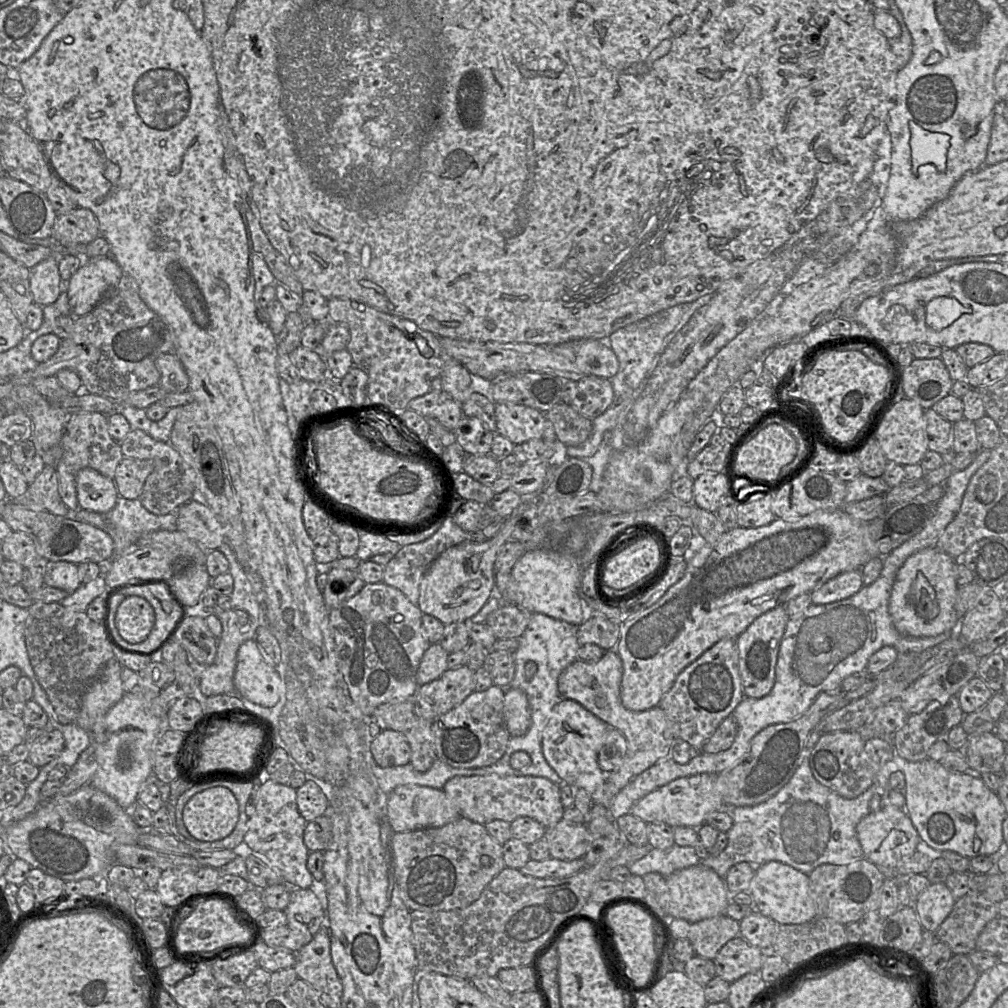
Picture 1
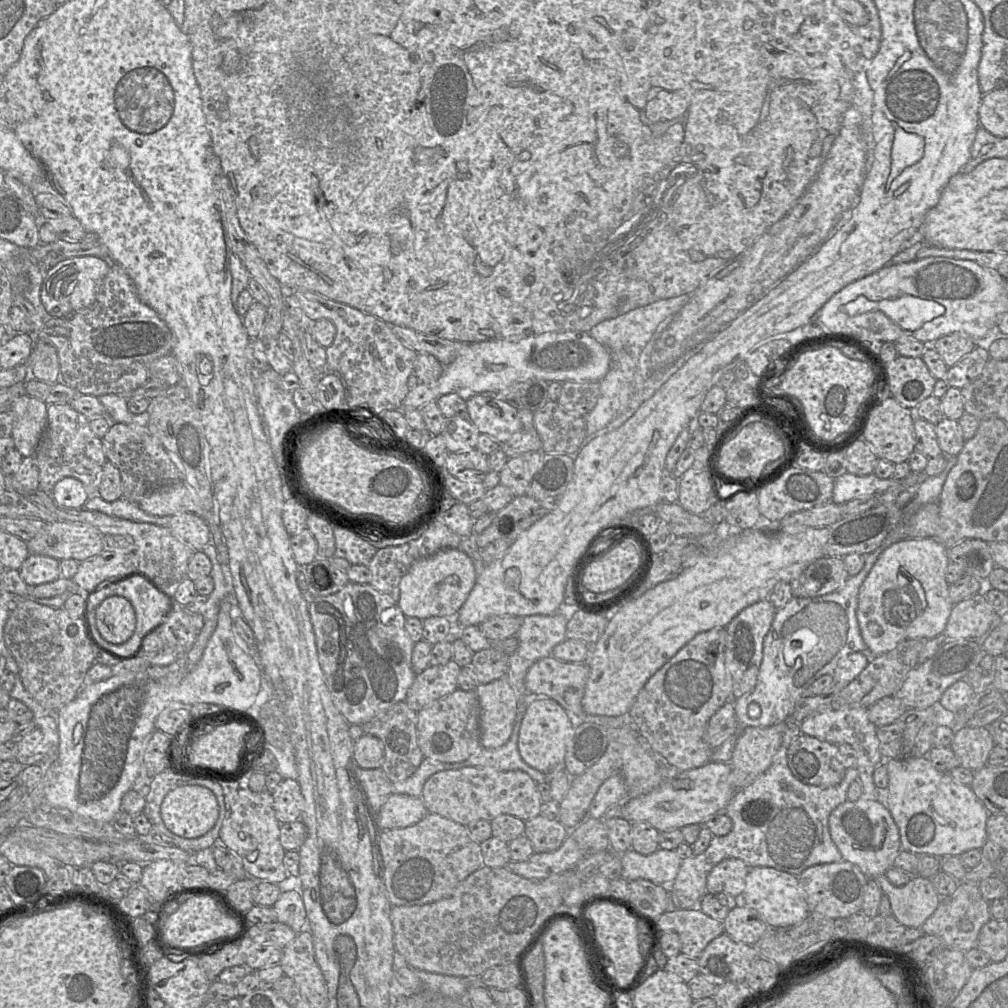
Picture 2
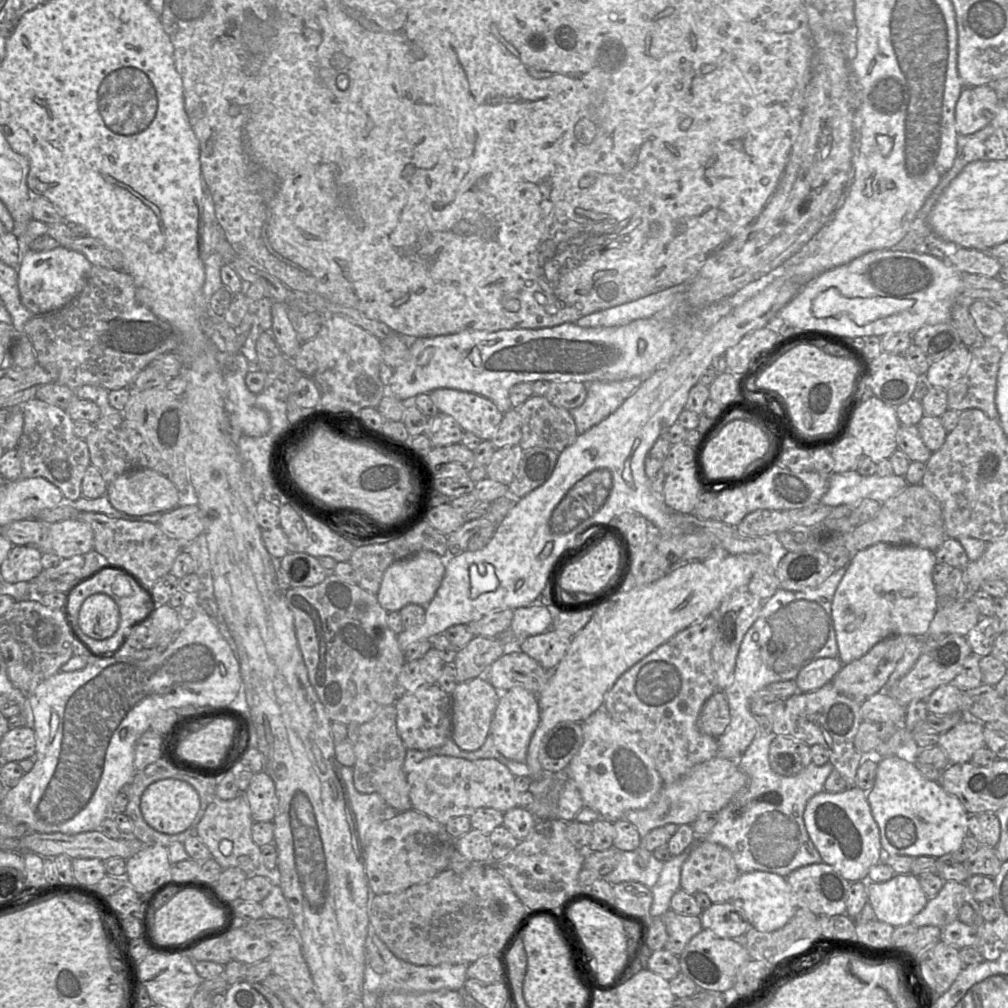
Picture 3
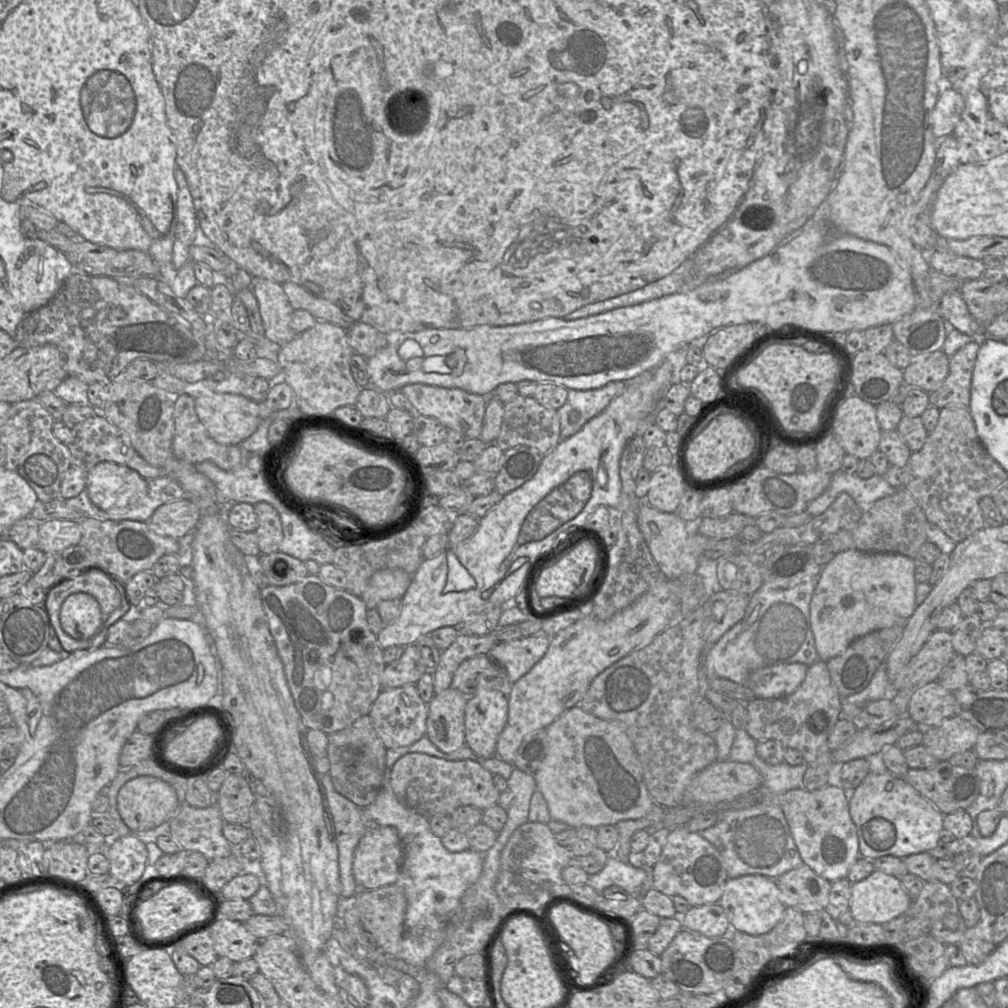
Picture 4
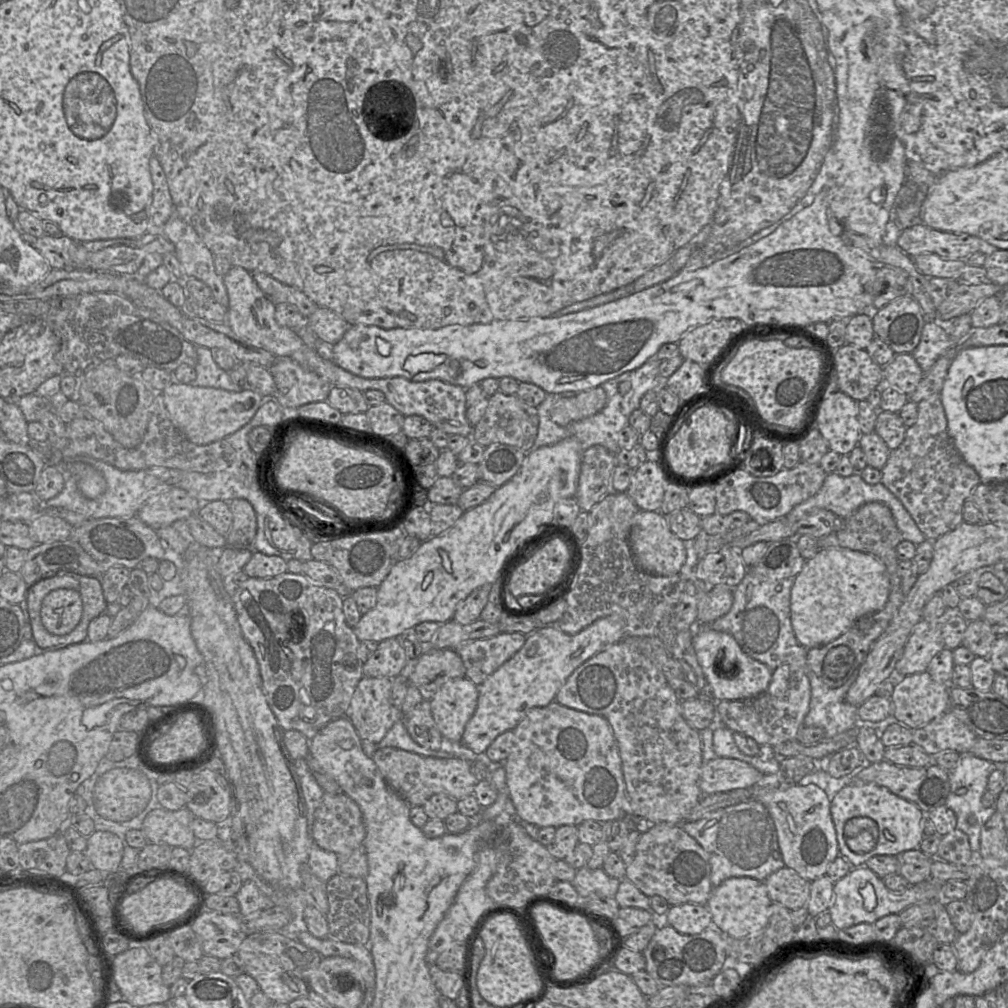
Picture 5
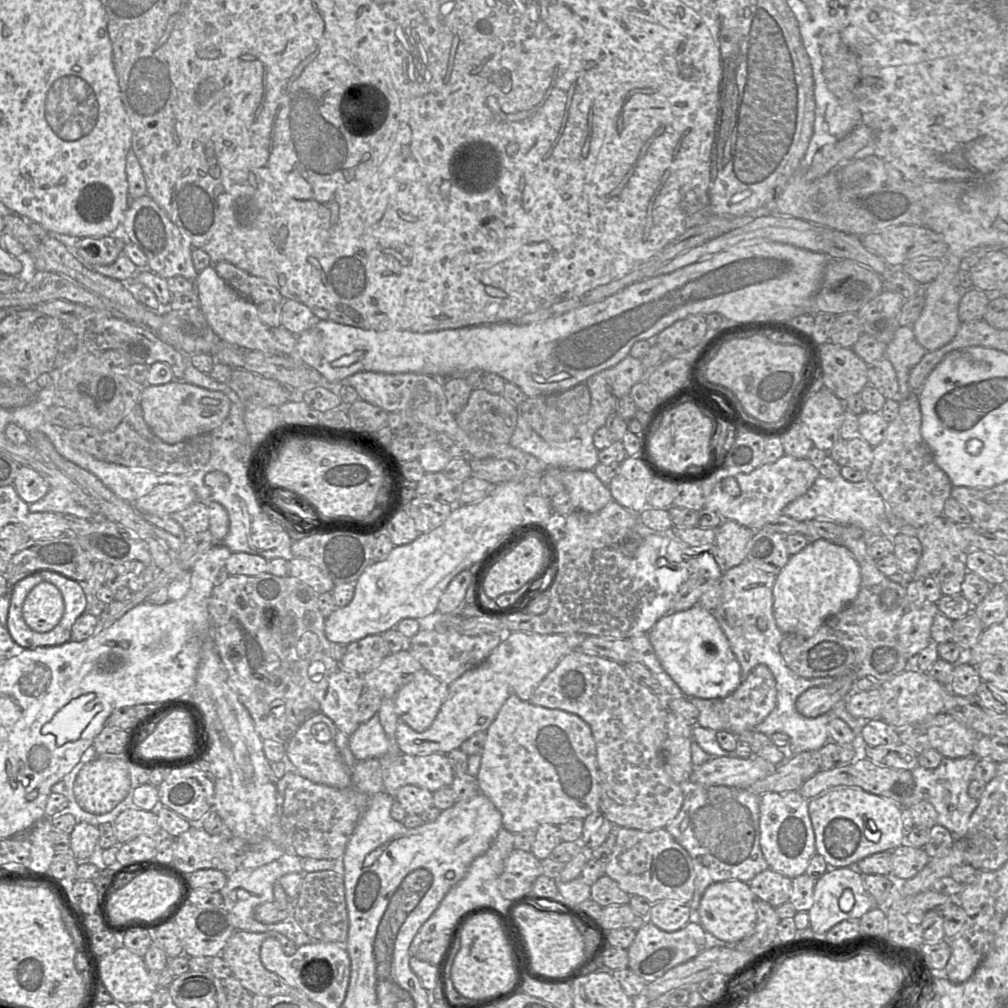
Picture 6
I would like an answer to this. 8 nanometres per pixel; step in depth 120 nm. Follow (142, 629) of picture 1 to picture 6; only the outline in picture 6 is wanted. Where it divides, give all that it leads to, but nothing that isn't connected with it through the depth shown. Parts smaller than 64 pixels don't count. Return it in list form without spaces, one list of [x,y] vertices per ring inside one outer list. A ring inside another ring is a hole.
[[[41,582],[26,596],[22,614],[30,629],[48,632],[60,622],[64,610],[64,600],[59,588],[51,583]]]

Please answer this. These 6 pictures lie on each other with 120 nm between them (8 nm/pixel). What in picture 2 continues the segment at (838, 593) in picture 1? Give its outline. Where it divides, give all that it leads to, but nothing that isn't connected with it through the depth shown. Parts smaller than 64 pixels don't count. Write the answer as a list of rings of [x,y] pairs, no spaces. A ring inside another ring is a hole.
[[[824,556],[811,562],[789,584],[795,597],[810,598],[836,591],[849,576],[842,557]]]

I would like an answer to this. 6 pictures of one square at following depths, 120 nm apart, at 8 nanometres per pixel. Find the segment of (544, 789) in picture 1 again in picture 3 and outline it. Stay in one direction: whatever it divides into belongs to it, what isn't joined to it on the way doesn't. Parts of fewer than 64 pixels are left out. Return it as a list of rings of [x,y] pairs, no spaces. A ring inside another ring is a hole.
[[[444,755],[425,758],[406,773],[412,809],[446,823],[452,818],[470,816],[479,808],[506,811],[523,807],[523,793],[516,787],[516,776],[494,759],[466,760]]]

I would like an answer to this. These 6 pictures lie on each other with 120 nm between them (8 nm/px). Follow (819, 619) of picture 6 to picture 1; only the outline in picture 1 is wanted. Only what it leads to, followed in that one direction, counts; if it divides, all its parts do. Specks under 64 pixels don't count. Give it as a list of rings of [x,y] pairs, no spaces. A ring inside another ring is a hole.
[[[937,547],[911,555],[896,573],[889,599],[889,614],[897,631],[904,636],[935,637],[957,629],[960,618],[955,604],[958,584],[956,561]]]

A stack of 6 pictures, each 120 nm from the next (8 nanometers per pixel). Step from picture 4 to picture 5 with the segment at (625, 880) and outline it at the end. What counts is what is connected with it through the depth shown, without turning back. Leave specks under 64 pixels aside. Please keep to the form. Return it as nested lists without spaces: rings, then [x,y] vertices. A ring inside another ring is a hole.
[[[587,867],[577,870],[571,884],[580,897],[589,895],[614,897],[621,880],[610,877],[602,868],[589,869]]]

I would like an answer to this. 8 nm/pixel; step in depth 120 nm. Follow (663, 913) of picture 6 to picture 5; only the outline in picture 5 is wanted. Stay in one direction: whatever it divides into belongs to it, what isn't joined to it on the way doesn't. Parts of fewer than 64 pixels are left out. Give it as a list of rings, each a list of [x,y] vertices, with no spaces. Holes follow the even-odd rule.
[[[680,904],[671,906],[663,923],[684,935],[696,935],[712,925],[712,916],[706,905]]]

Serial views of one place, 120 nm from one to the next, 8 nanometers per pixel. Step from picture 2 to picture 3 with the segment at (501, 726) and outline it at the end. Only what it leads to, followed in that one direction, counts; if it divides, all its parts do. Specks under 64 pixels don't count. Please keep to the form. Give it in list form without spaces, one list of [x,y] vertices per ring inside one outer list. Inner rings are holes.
[[[483,678],[458,683],[451,693],[452,729],[450,738],[462,750],[478,750],[487,740],[501,692]]]

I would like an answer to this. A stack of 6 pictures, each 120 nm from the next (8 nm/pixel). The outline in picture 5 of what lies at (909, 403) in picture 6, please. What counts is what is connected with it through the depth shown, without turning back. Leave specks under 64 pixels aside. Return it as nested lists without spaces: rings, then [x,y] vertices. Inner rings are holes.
[[[939,394],[931,395],[917,404],[916,422],[907,428],[901,445],[891,450],[881,469],[881,484],[896,496],[913,518],[926,539],[935,540],[963,523],[962,510],[973,489],[982,483],[977,472],[957,451],[947,427],[947,418]]]

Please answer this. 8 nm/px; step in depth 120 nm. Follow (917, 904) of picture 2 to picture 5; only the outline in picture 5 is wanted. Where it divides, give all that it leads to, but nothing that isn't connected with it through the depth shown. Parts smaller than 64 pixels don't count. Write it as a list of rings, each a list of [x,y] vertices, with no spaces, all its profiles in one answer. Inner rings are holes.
[[[865,865],[854,867],[845,877],[835,882],[834,898],[827,911],[831,916],[832,924],[839,930],[860,923],[874,924],[877,920],[889,914],[900,914],[914,905],[914,902],[936,898],[942,884],[937,881],[927,880],[912,885],[903,893],[896,893],[889,890],[883,879]]]

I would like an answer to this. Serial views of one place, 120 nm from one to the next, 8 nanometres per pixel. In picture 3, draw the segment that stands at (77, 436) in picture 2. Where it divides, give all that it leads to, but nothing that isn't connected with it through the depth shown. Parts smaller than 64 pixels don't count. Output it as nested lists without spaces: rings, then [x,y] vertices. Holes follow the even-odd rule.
[[[32,398],[21,405],[23,431],[15,451],[22,465],[22,477],[43,478],[55,485],[66,501],[82,498],[81,483],[91,466],[88,446],[74,433],[74,421],[61,408]]]

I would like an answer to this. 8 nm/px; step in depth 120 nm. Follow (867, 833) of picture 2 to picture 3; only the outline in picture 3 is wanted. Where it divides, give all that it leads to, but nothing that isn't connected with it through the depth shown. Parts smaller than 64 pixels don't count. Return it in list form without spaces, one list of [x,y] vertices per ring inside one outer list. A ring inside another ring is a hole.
[[[851,786],[839,793],[820,792],[808,801],[803,818],[809,837],[822,862],[832,866],[851,883],[866,880],[870,868],[882,861],[879,827],[873,818],[867,792],[862,789]]]

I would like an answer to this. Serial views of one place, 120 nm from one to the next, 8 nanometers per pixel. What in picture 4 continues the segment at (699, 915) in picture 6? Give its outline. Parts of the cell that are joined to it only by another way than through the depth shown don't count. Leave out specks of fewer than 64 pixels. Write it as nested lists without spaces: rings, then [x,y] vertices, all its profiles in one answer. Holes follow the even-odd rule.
[[[745,875],[728,879],[718,904],[735,930],[752,936],[770,932],[780,922],[786,909],[781,900],[777,880],[763,875]]]

